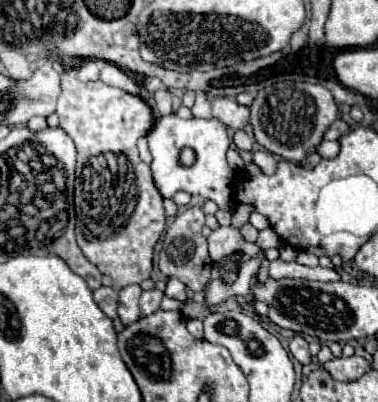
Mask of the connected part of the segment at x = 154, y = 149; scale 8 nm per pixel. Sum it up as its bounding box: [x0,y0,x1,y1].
[148,114,236,210]

